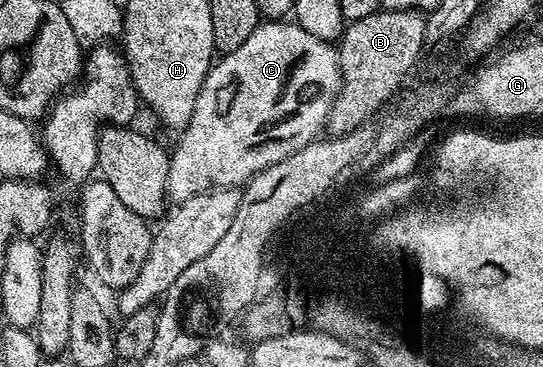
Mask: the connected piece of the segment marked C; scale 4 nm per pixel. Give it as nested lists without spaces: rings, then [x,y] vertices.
[[[292,21],[261,22],[237,51],[223,54],[209,69],[190,123],[169,156],[167,200],[177,205],[216,187],[241,186],[266,167],[288,158],[323,132],[339,89],[339,54],[329,42],[315,39]]]

